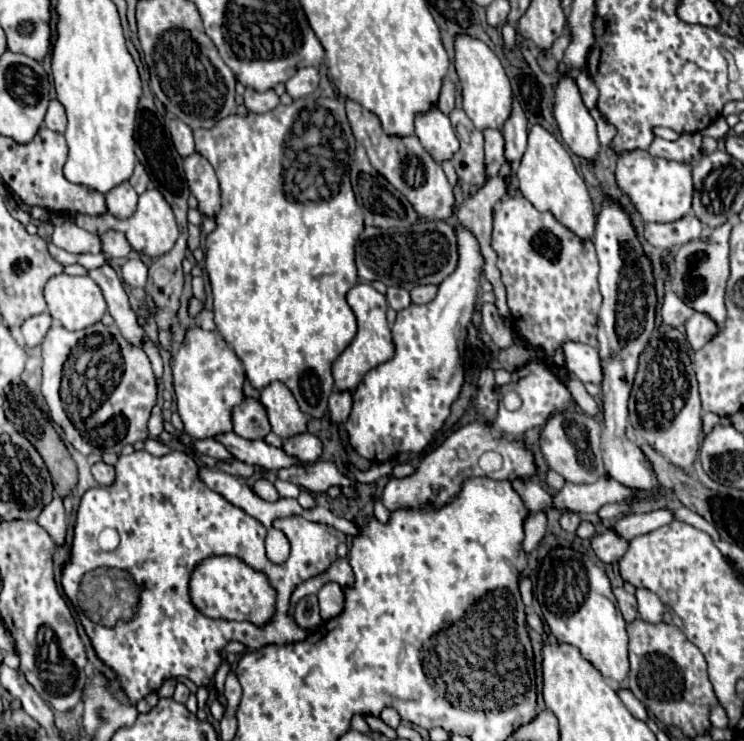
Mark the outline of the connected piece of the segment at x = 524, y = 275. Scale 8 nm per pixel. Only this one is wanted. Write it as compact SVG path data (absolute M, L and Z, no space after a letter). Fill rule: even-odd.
M508 196L494 208L494 232L492 248L498 254L498 268L502 272L502 282L508 294L508 308L512 314L514 330L528 346L542 346L546 354L552 354L564 342L584 342L588 346L598 346L596 342L596 318L602 304L598 290L598 262L592 240L584 242L576 238L572 230L556 222L552 212L536 210L524 196Z

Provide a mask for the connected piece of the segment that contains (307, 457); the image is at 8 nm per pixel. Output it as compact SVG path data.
M300 432L284 442L284 450L290 456L296 456L302 464L310 464L316 462L322 454L322 442L310 432Z

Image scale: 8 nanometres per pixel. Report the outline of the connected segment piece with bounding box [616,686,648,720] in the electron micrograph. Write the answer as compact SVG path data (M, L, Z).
M618 686L618 688L616 688L616 694L618 694L620 700L624 702L624 706L632 712L634 718L638 718L638 720L646 720L646 718L648 718L648 714L646 714L646 706L644 706L644 704L630 692L628 686Z

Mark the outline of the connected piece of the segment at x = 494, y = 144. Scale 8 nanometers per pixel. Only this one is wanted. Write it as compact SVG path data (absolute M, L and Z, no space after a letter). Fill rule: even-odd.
M484 130L486 140L486 174L488 178L496 176L500 166L504 164L504 136L502 130Z

